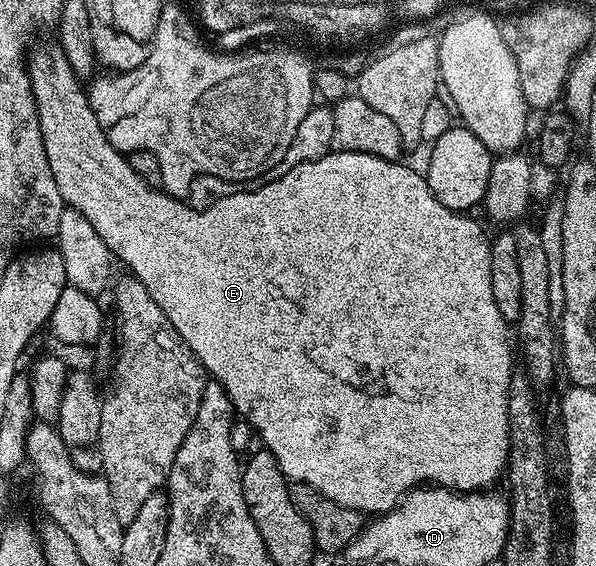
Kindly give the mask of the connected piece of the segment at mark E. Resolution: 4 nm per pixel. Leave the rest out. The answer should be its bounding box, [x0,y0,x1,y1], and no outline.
[26,43,512,515]

